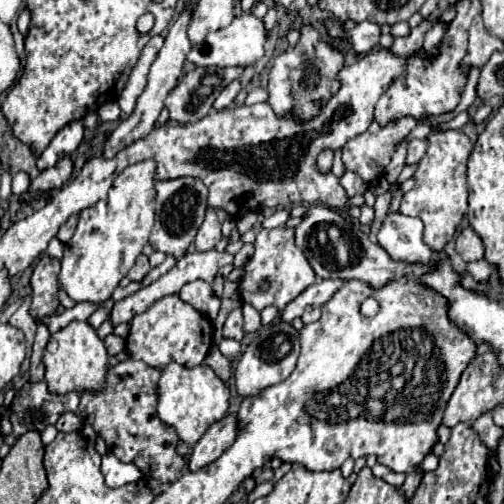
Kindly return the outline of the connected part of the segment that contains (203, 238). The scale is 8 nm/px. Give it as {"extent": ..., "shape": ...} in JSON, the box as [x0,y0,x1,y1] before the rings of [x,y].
{"extent":[195,210,221,252],"shape":[[[207,210],[207,216],[195,236],[195,246],[199,252],[207,252],[207,250],[213,250],[219,240],[221,240],[221,222],[215,210]]]}

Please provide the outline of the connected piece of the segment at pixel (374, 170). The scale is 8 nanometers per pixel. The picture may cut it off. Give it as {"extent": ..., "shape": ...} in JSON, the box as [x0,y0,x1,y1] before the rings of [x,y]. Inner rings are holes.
{"extent":[343,118,417,182],"shape":[[[403,118],[397,126],[387,126],[381,130],[377,122],[369,126],[365,134],[359,134],[343,148],[343,164],[347,170],[357,172],[365,182],[377,178],[389,164],[397,144],[409,134],[417,122],[413,118]]]}

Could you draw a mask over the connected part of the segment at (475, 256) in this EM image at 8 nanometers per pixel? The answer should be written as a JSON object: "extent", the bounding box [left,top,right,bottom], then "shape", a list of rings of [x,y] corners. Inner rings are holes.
{"extent":[457,228,485,262],"shape":[[[465,228],[457,236],[457,254],[465,262],[477,262],[477,260],[483,260],[485,258],[483,240],[473,232],[473,228]]]}

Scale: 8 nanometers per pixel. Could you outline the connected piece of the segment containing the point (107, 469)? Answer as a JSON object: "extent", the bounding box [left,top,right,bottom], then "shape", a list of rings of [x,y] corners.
{"extent":[101,454,143,488],"shape":[[[113,454],[103,456],[101,472],[103,472],[105,484],[109,488],[119,488],[119,486],[125,486],[131,482],[139,482],[143,478],[143,474],[139,472],[139,468],[135,464],[123,464]]]}

